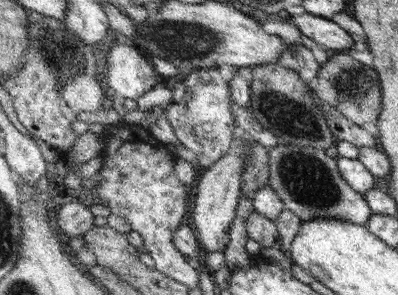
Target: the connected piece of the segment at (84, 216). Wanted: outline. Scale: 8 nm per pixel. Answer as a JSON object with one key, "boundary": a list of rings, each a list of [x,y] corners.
{"boundary":[[[76,197],[74,201],[62,205],[53,216],[56,227],[66,238],[82,236],[86,231],[94,229],[96,215],[90,211],[90,205],[84,205]]]}

